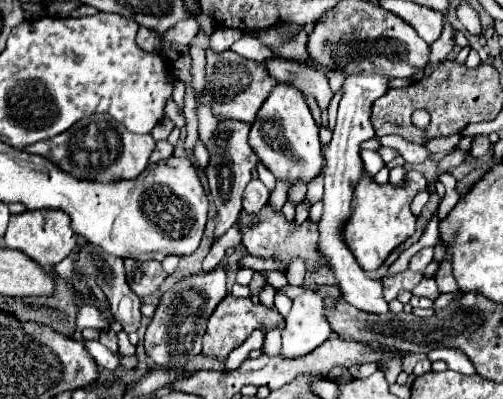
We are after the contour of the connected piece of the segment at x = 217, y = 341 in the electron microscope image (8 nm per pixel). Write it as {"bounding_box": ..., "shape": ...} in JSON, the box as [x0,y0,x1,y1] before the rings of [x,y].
{"bounding_box":[204,294,284,358],"shape":[[[228,294],[212,312],[210,320],[208,320],[208,328],[204,334],[204,354],[214,356],[214,358],[226,358],[230,350],[234,350],[236,346],[240,346],[254,328],[266,328],[270,330],[272,326],[280,326],[284,328],[284,318],[280,316],[278,310],[270,310],[262,304],[254,304],[250,298],[236,298],[232,294]]]}

